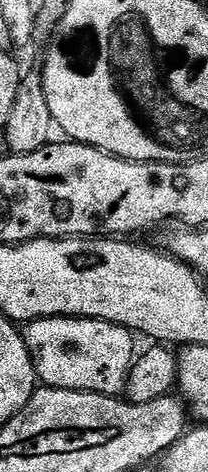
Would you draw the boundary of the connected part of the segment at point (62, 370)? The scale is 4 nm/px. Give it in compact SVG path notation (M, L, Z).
M45 316L41 320L31 320L24 325L25 345L33 359L37 379L46 388L62 388L76 392L98 392L104 396L120 397L125 391L129 371L133 369L134 333L128 328L112 324L106 320L86 320L76 316Z

